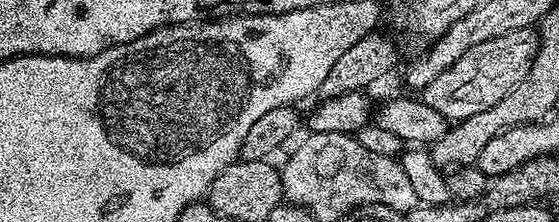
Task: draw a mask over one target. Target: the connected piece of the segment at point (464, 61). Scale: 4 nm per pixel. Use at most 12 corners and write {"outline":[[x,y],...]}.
{"outline":[[538,36],[483,41],[425,87],[446,121],[491,109],[531,69]]}

